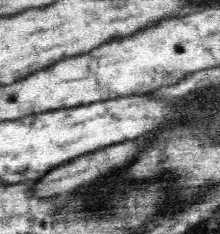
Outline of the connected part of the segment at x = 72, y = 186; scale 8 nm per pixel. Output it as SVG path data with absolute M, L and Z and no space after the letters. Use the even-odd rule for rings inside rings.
M136 138L136 140L130 140L130 142L122 142L122 144L114 144L114 146L96 150L96 152L92 152L92 154L84 154L82 158L72 160L72 162L60 166L60 168L48 172L48 174L36 184L36 194L38 194L40 198L48 198L48 196L60 196L60 198L62 198L62 196L66 196L70 190L76 190L76 188L80 188L80 186L84 186L84 184L88 184L88 182L94 182L96 178L100 178L100 176L104 176L104 174L108 174L108 172L112 172L112 170L118 170L118 168L128 166L128 164L136 158L136 154L140 152L140 148L142 148L144 144L146 144L144 138Z

